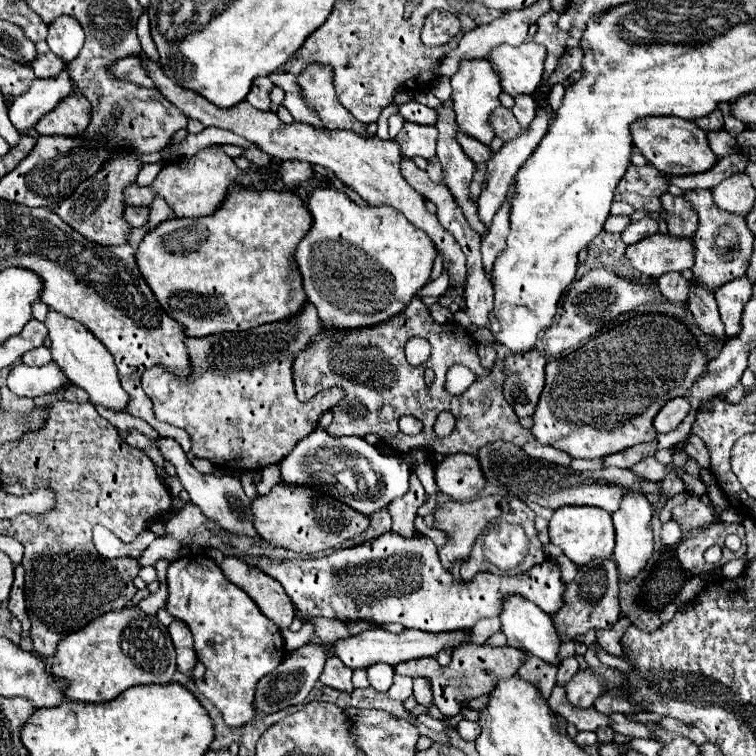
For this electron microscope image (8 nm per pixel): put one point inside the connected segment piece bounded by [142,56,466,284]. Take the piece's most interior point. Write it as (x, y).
(371, 166)

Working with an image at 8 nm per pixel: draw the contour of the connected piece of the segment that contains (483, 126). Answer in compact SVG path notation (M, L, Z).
M486 58L464 60L460 70L450 78L452 80L452 106L456 112L456 124L460 132L466 132L470 138L489 146L494 138L494 128L490 122L492 112L500 106L500 80L494 76L494 70Z

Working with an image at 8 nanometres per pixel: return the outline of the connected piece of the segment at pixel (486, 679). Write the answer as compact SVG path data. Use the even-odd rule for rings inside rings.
M464 644L452 652L452 662L448 666L438 664L436 658L418 658L398 664L394 670L396 674L404 674L410 678L426 678L432 686L432 700L436 700L436 708L444 716L456 716L462 708L462 702L468 702L478 696L486 696L498 678L508 678L518 672L518 666L524 660L524 652L516 648L490 648L490 646L476 646Z

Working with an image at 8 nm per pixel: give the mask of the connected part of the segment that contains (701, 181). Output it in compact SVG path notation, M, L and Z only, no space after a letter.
M730 154L720 158L710 170L700 174L686 174L686 176L666 176L666 180L682 190L694 190L694 188L714 188L728 176L736 172L744 172L748 164L748 158L742 154Z

